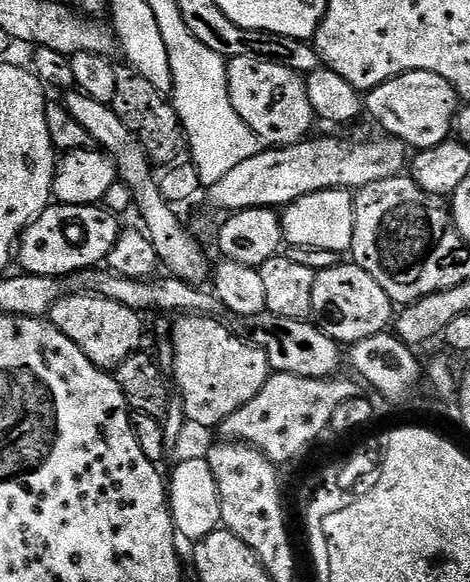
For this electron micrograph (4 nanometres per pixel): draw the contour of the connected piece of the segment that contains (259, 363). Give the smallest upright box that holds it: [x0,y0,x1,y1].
[171,314,272,429]

